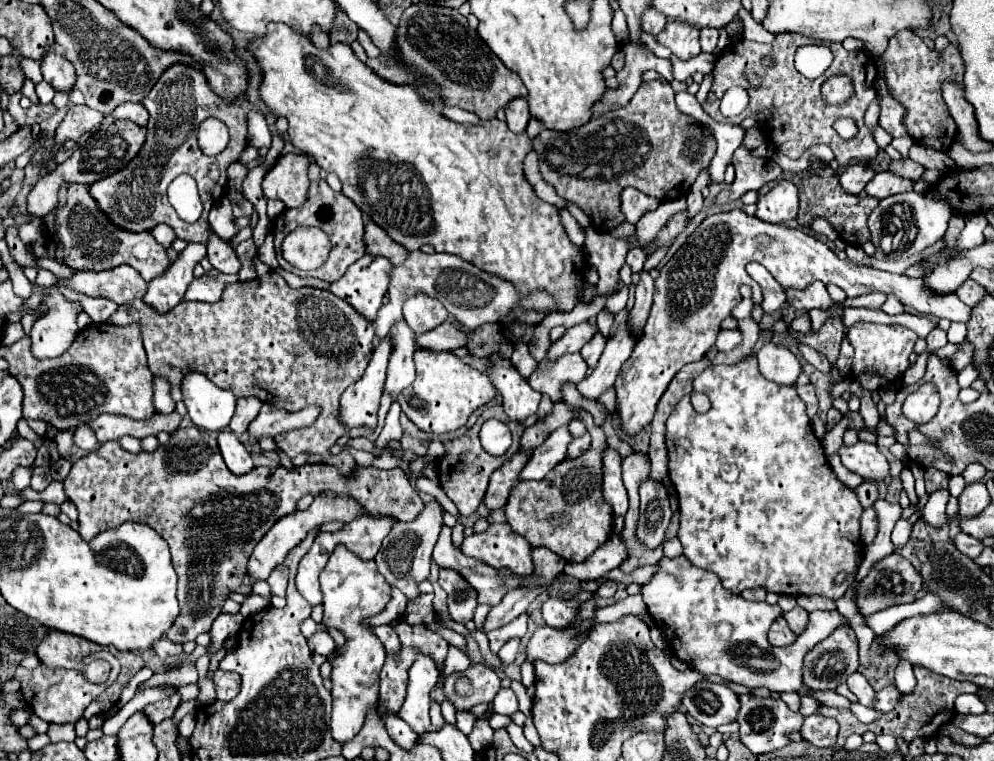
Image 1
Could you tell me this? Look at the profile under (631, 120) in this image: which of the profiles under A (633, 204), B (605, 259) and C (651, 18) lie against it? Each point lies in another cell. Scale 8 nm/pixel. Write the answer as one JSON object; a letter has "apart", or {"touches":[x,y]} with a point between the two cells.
{"A":{"touches":[636,189]},"B":{"touches":[588,216]},"C":"apart"}

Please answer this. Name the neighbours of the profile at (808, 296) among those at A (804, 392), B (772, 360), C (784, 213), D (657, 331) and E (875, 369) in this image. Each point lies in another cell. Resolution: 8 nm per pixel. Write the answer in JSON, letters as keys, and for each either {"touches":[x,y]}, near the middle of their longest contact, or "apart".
{"A":"apart","B":"apart","C":"apart","D":{"touches":[807,285]},"E":"apart"}

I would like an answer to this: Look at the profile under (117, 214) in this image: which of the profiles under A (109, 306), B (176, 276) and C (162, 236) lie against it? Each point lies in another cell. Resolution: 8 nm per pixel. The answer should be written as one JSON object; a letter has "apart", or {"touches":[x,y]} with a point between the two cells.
{"A":"apart","B":{"touches":[197,241]},"C":{"touches":[168,225]}}

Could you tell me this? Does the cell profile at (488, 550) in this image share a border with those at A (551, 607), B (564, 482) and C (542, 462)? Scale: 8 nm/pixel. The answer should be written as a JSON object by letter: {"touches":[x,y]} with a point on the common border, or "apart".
{"A":"apart","B":{"touches":[520,534]},"C":"apart"}

